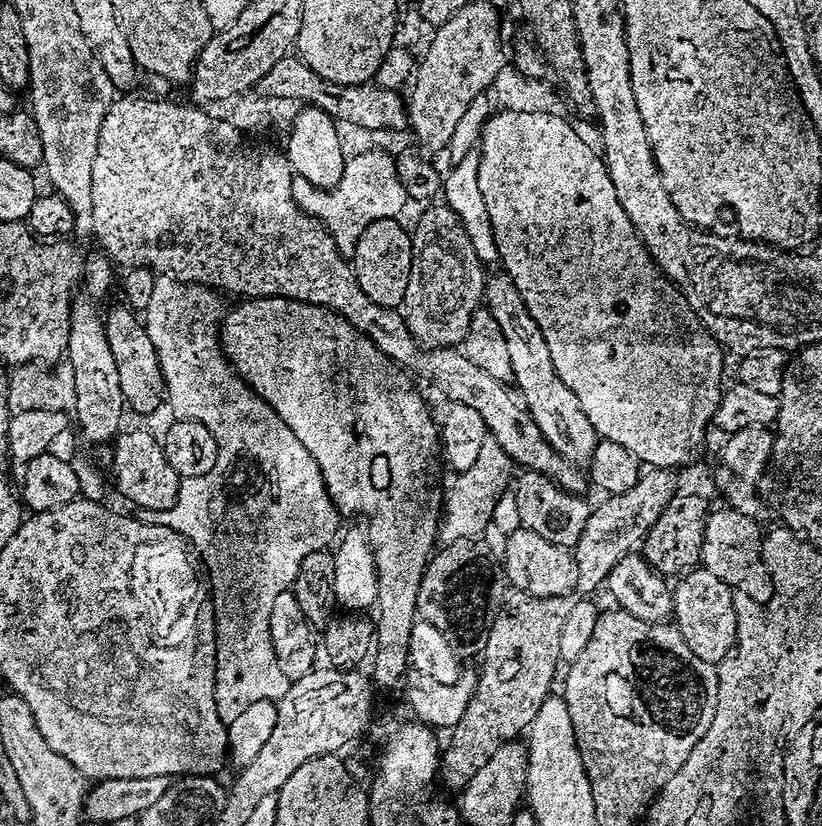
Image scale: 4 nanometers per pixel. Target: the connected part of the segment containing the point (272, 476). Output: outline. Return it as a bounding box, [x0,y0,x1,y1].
[142,274,342,726]

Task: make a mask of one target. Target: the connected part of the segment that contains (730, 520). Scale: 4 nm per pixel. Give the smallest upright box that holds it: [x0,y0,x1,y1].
[702,506,774,598]

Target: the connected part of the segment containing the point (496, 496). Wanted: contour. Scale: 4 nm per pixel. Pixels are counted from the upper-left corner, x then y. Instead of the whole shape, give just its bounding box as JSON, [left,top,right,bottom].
[437,439,514,545]

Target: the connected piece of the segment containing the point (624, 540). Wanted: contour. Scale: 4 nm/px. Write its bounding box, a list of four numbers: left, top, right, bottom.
[574,468,678,592]

